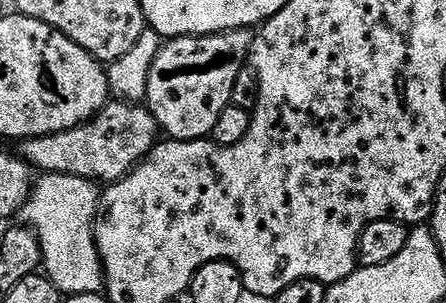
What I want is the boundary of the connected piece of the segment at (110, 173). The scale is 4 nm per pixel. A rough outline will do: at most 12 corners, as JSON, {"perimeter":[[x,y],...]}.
{"perimeter":[[112,99],[88,122],[33,136],[41,174],[127,177],[158,126],[142,105]]}

